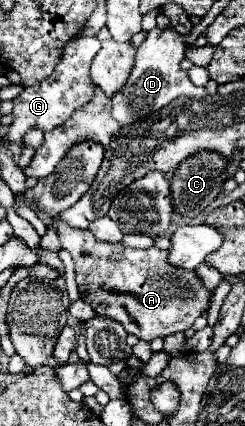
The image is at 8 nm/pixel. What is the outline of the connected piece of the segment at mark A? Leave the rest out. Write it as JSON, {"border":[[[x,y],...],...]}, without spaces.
{"border":[[[56,222],[62,248],[66,248],[76,266],[76,282],[82,298],[96,314],[110,316],[126,326],[140,340],[154,340],[174,332],[188,330],[194,320],[210,306],[210,292],[194,272],[182,272],[166,264],[166,252],[158,248],[126,248],[120,242],[100,242],[90,230],[70,228]]]}

